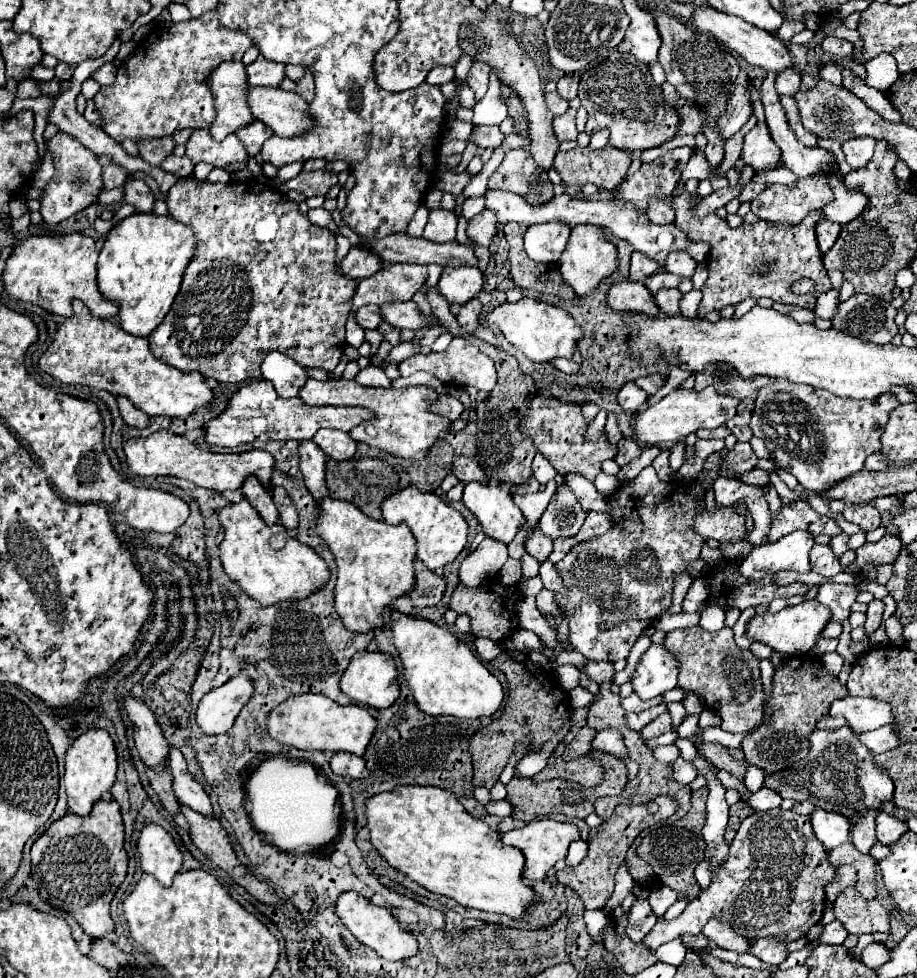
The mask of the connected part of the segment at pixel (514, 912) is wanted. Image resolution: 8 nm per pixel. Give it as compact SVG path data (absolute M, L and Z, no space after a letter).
M403 786L395 792L385 792L367 800L367 828L371 832L371 844L383 854L383 858L419 886L433 894L443 894L453 898L465 908L475 908L483 912L495 912L521 920L531 904L539 898L533 888L523 882L525 856L519 848L503 846L501 834L489 828L481 818L471 816L453 792L427 786Z

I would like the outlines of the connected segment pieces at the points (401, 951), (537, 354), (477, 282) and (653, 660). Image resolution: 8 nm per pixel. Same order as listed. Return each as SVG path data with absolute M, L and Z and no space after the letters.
M345 892L343 896L339 896L337 900L337 916L343 920L343 924L347 926L347 930L365 946L373 948L379 956L387 958L387 960L403 960L403 958L411 958L417 954L419 942L415 940L415 936L391 914L389 908L383 906L375 906L371 904L367 898L359 896L357 892Z
M521 298L519 302L503 302L493 312L487 314L487 322L499 326L503 336L521 350L533 362L549 362L553 358L571 358L577 342L583 338L583 330L575 324L573 316L561 308L547 304L543 300Z
M443 268L441 280L437 284L439 294L449 304L463 306L475 298L483 288L483 274L479 268Z
M651 646L633 674L633 688L643 700L663 696L677 686L677 674L679 668L671 652L663 646Z

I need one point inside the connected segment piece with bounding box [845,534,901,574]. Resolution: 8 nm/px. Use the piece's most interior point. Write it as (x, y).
(885, 551)

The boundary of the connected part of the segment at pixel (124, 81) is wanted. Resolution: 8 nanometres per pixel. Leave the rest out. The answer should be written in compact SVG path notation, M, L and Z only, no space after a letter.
M211 10L199 18L191 18L185 22L173 22L171 26L153 28L147 38L143 38L131 58L119 68L117 80L111 86L101 86L95 96L95 106L103 120L103 130L115 140L147 140L147 138L163 138L171 136L175 130L183 128L209 128L215 120L215 102L213 94L207 86L209 74L221 64L229 60L239 60L251 46L251 38L237 32L223 28L217 10Z

